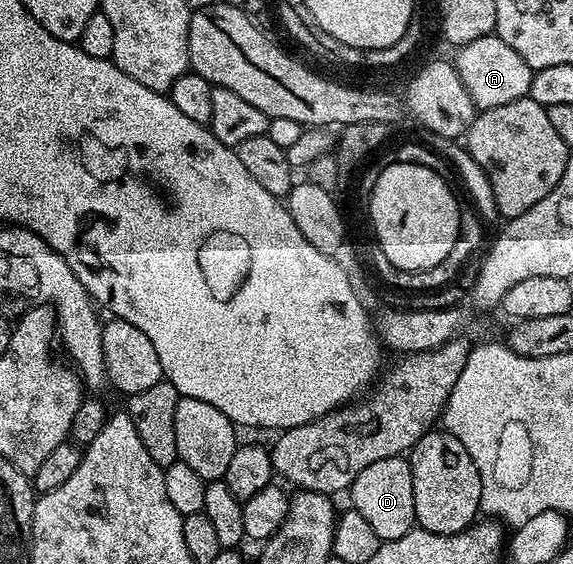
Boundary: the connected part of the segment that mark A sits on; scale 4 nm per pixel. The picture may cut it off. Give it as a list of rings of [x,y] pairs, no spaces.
[[[495,33],[480,36],[480,40],[472,40],[472,44],[457,47],[456,56],[452,61],[463,88],[474,101],[478,110],[496,108],[500,104],[508,104],[517,98],[527,97],[530,93],[530,79],[532,71],[524,60],[504,40],[500,40]]]

